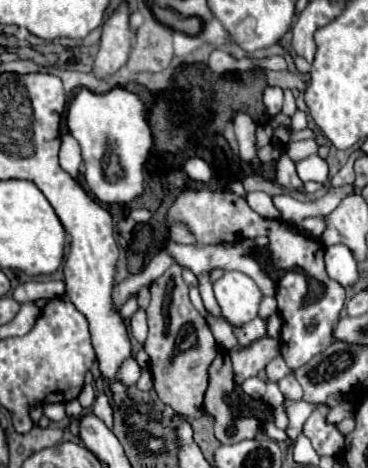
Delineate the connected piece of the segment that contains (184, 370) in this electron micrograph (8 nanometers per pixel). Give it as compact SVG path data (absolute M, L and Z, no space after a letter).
M170 265L162 277L150 285L150 305L146 309L148 317L148 339L144 343L146 353L150 355L150 373L154 381L154 391L170 405L178 415L194 421L204 415L202 403L208 389L208 367L216 359L220 347L214 341L214 335L206 319L194 309L188 297L188 285L182 279L182 267Z

